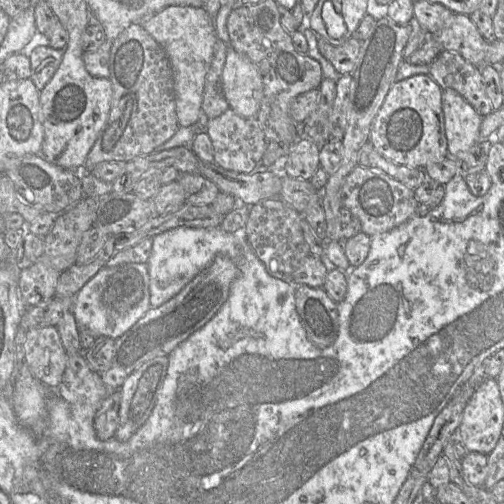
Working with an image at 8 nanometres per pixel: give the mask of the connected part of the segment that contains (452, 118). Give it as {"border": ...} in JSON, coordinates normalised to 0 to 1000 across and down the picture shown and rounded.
{"border":[[[899,177],[877,181],[877,218],[889,308],[919,315],[952,278],[958,232]]]}

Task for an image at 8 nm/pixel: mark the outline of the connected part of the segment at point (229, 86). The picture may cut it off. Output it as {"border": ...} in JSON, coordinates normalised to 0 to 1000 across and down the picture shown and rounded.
{"border":[[[454,91],[438,151],[440,183],[456,216],[480,232],[508,232],[522,190],[510,133]]]}

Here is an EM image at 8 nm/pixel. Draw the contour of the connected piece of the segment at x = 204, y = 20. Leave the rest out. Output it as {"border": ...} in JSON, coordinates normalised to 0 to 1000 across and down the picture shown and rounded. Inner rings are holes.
{"border":[[[339,10],[272,46],[278,46],[317,89],[335,117],[355,248],[371,252],[391,246],[403,200],[407,153],[433,77],[425,38],[401,14]]]}

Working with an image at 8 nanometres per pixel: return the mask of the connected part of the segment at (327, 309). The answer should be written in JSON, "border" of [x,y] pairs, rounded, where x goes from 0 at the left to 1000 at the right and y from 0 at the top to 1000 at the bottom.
{"border":[[[585,565],[585,607],[607,665],[631,690],[661,683],[671,661],[671,615],[639,569]]]}

